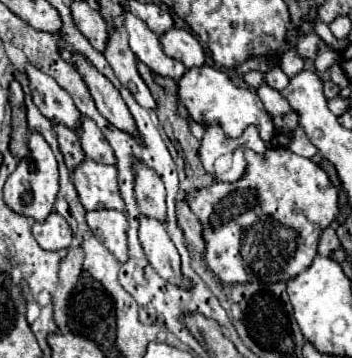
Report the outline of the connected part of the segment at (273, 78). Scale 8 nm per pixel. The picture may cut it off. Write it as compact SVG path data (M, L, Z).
M275 66L275 68L271 68L271 70L265 74L265 82L267 82L271 88L275 88L275 90L283 90L283 88L289 84L289 78L287 78L287 74L285 74L279 66Z

